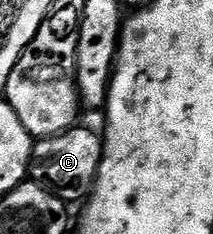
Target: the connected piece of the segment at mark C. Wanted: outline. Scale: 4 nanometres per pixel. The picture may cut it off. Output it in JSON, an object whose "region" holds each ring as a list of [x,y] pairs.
{"region":[[[74,125],[62,135],[39,139],[33,144],[32,182],[70,204],[88,200],[101,165],[102,136],[81,126]]]}

